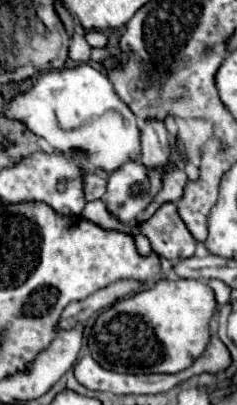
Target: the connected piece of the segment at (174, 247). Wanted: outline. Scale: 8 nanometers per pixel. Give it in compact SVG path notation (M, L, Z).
M167 201L167 205L161 205L153 213L151 221L143 221L143 225L139 225L139 233L143 233L149 239L151 249L165 259L177 261L187 259L195 253L197 241L191 237L187 225L183 225L183 219L171 201Z

